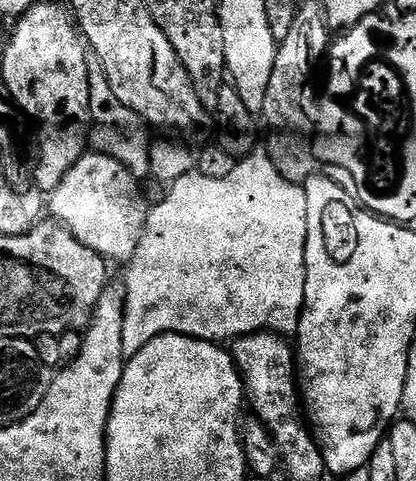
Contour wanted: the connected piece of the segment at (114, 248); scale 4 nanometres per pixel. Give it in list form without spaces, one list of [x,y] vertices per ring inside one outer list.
[[[86,153],[68,170],[51,192],[52,211],[79,243],[113,264],[127,264],[134,257],[144,232],[150,206],[137,176],[109,155]]]

